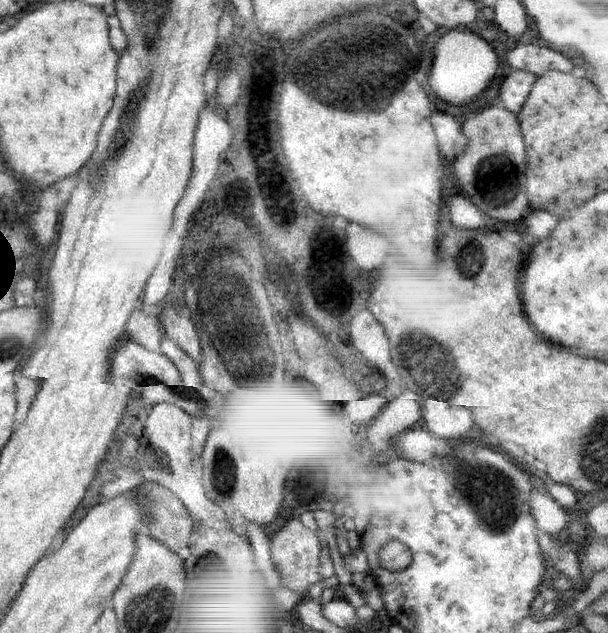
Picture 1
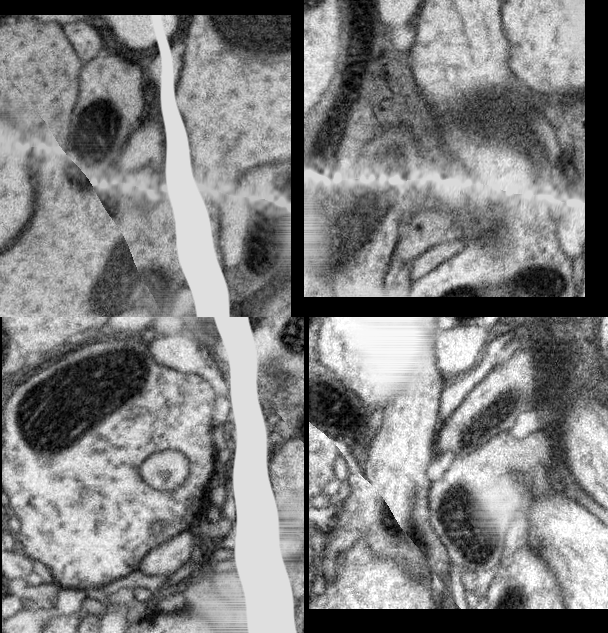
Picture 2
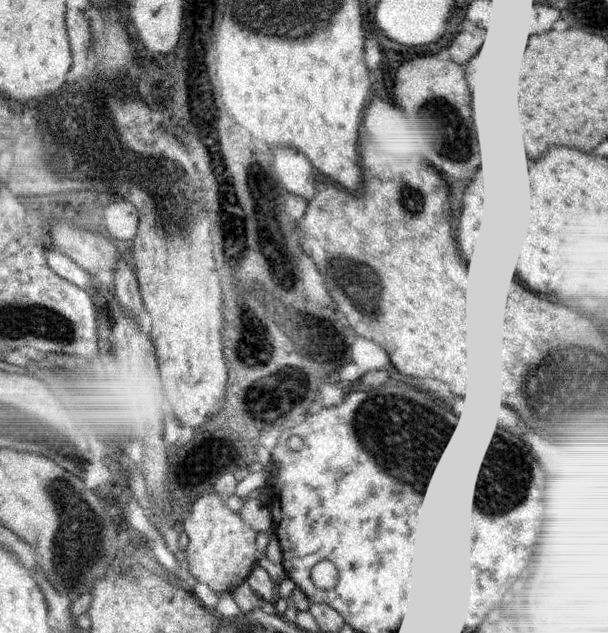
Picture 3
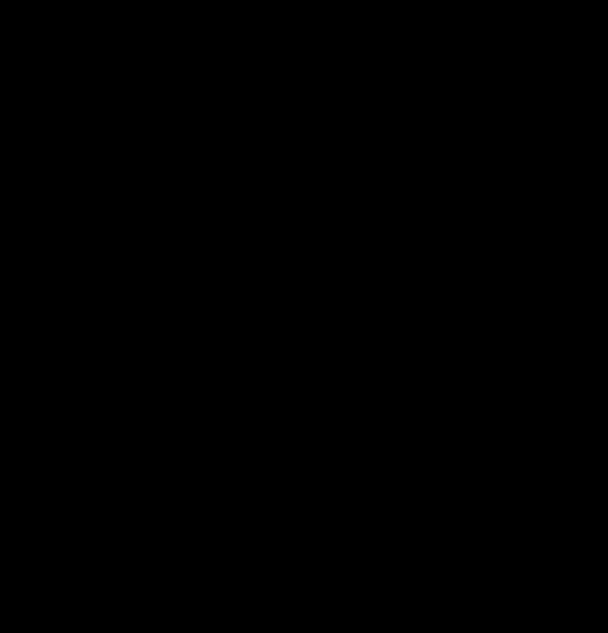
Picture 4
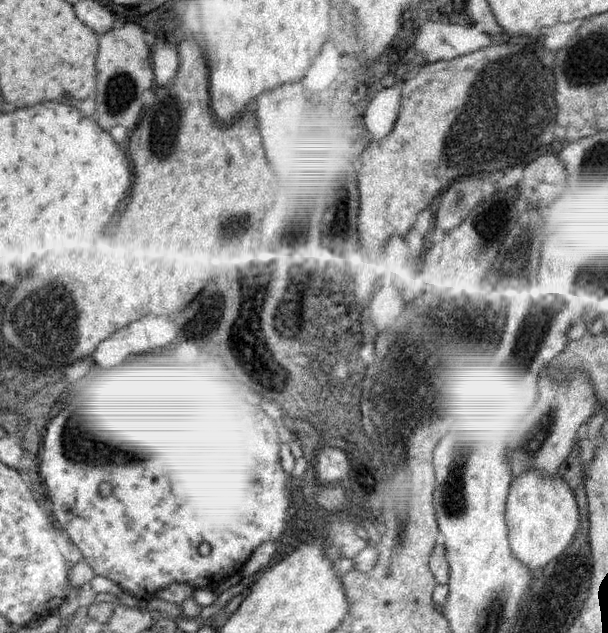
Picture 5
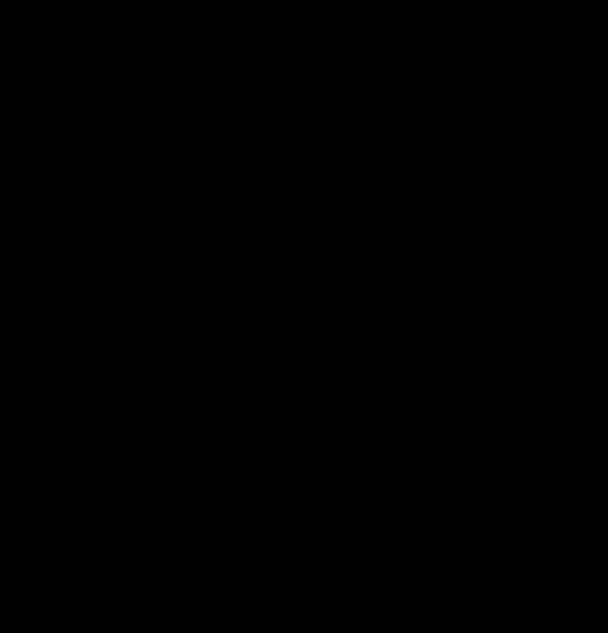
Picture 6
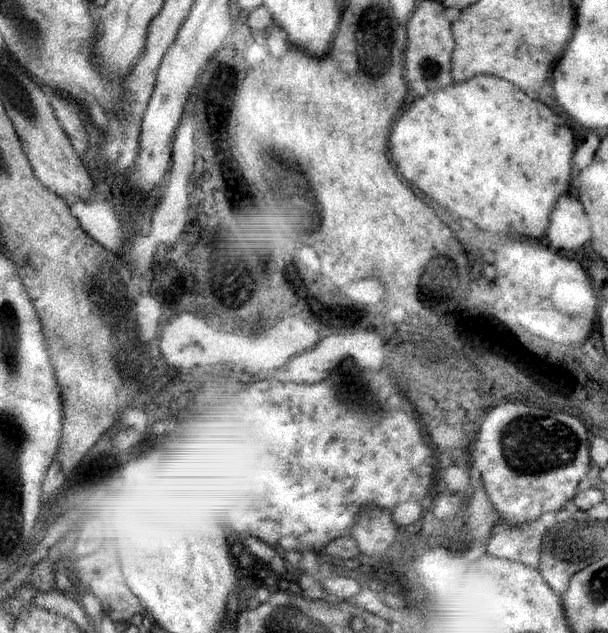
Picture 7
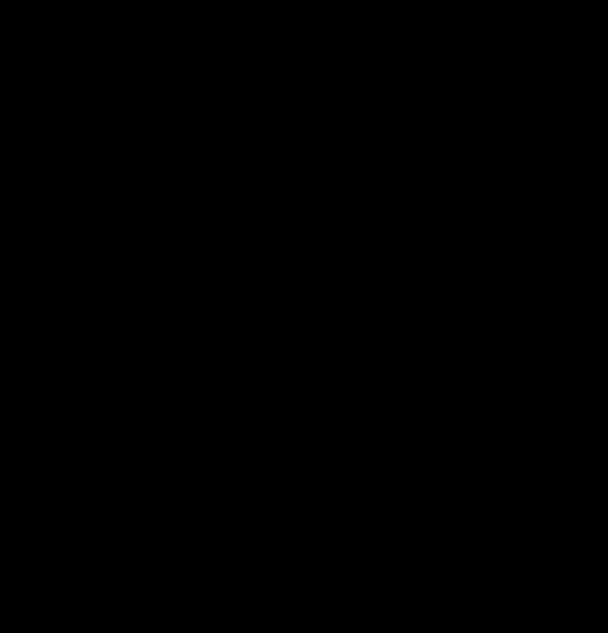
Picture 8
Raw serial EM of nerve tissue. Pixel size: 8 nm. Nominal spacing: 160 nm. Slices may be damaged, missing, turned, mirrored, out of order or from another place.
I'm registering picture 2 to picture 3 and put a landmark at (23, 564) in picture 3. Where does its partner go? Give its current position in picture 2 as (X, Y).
(528, 528)

